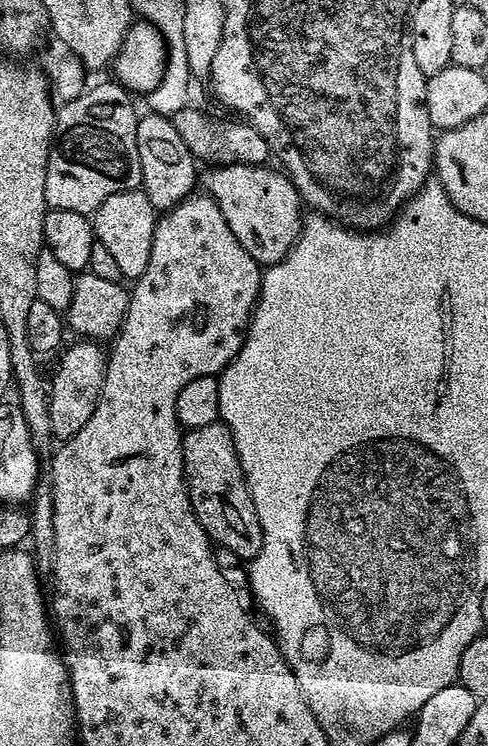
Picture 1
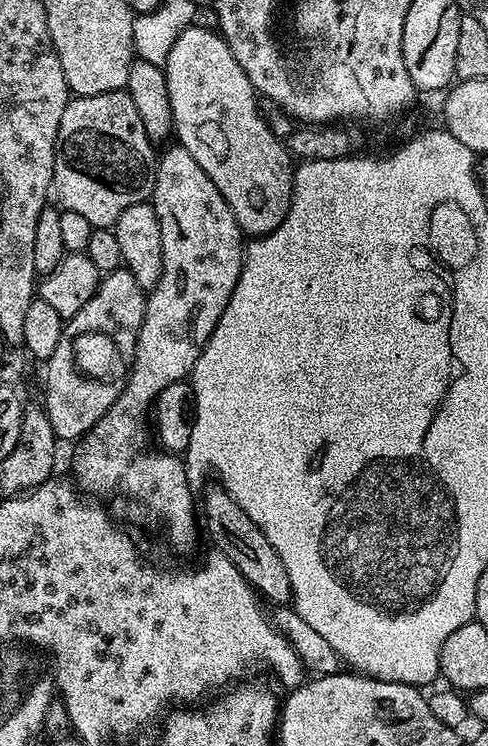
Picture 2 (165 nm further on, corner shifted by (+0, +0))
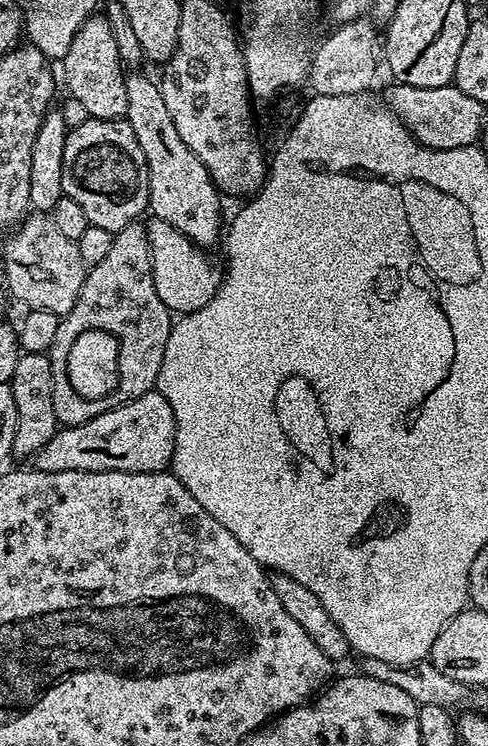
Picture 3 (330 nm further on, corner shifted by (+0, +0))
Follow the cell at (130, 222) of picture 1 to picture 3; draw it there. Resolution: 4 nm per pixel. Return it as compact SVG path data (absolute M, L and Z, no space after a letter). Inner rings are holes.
M152 216L147 221L148 241L150 242L150 262L154 274L154 290L158 298L173 314L187 314L194 310L202 310L222 283L221 269L212 268L205 253L192 243L186 234L174 230L170 222L162 222L162 218Z

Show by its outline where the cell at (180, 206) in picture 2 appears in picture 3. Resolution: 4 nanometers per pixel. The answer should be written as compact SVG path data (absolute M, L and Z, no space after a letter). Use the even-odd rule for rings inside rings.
M136 72L126 79L126 98L128 99L128 115L126 117L130 130L134 130L134 138L138 138L138 146L142 146L142 154L146 154L148 167L148 208L152 216L162 218L162 222L170 222L174 230L186 234L192 243L201 250L221 239L222 220L220 224L221 193L212 183L212 176L206 166L182 142L178 129L170 119L170 109L162 98L162 90L155 79Z

